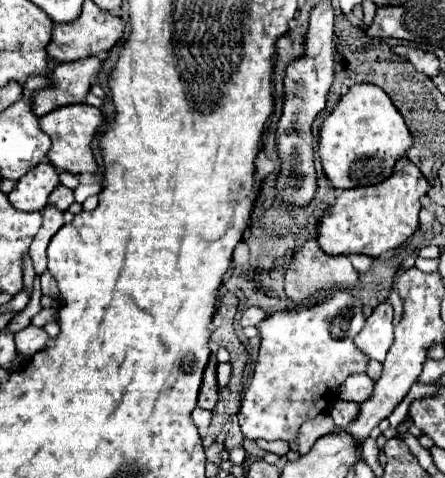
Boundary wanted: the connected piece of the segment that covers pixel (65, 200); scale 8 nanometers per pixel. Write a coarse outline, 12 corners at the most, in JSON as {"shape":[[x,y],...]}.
{"shape":[[58,186],[50,200],[62,212],[74,202],[74,190]]}

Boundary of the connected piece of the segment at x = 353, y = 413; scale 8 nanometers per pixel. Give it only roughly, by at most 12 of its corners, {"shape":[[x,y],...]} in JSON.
{"shape":[[336,400],[328,408],[336,426],[356,420],[360,404]]}

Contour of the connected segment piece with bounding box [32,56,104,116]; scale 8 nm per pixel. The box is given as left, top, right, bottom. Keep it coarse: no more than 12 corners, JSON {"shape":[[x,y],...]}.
{"shape":[[96,56],[58,64],[56,88],[40,90],[34,114],[84,102],[104,60]]}

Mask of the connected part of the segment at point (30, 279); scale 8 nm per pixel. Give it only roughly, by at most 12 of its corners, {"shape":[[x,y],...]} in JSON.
{"shape":[[24,258],[24,290],[32,294],[36,272],[32,260]]}

